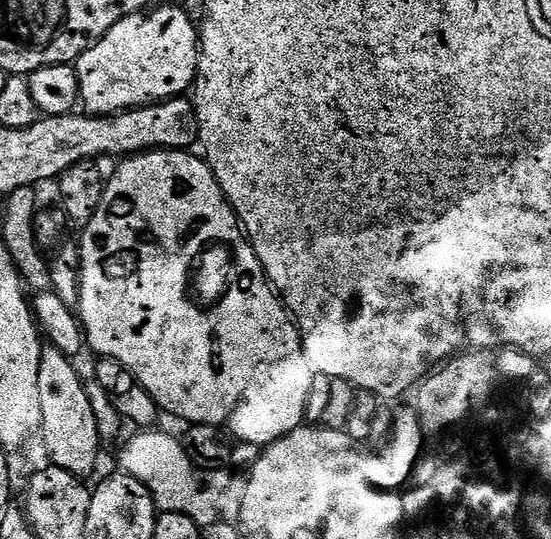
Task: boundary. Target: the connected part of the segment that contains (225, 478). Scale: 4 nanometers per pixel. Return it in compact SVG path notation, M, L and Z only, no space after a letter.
M140 429L123 440L119 470L146 485L160 511L173 511L190 517L196 523L223 523L239 520L245 480L231 475L228 469L196 467L186 457L183 442L159 429Z

